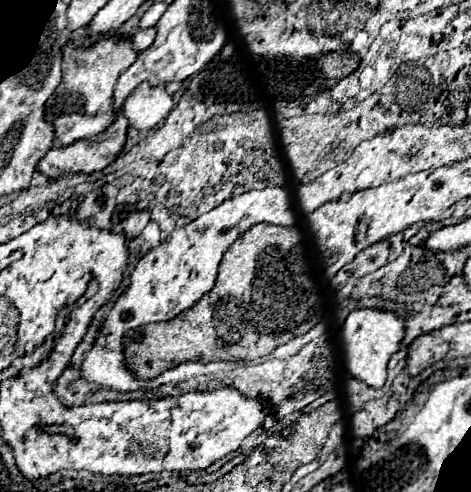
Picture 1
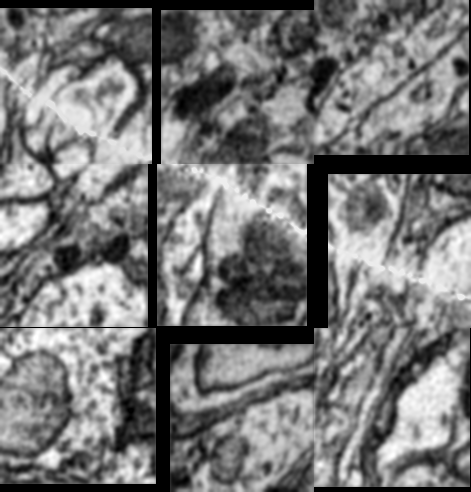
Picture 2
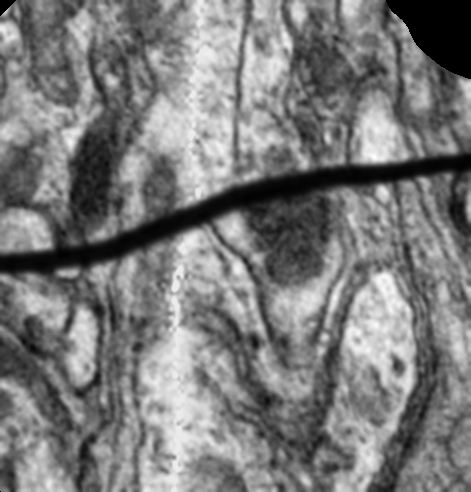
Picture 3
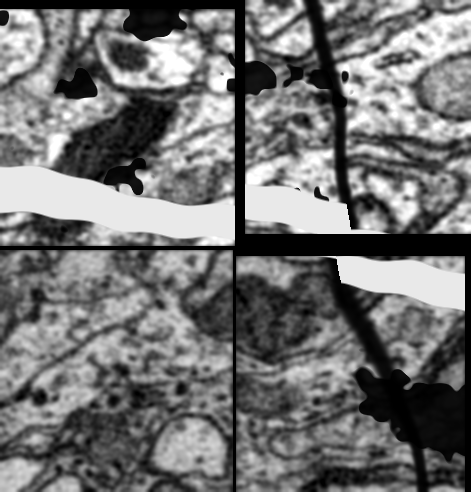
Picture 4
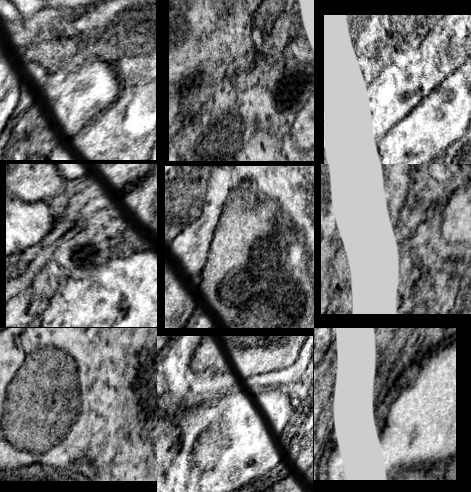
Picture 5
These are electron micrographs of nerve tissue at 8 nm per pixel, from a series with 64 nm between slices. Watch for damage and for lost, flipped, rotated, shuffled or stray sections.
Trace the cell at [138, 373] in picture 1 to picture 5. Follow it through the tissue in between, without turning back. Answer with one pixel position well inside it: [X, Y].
[259, 307]

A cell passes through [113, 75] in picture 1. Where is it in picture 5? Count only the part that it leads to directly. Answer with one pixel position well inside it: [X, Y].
[29, 181]

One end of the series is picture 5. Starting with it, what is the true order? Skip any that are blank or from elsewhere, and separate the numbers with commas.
5, 2, 3, 4, 1

